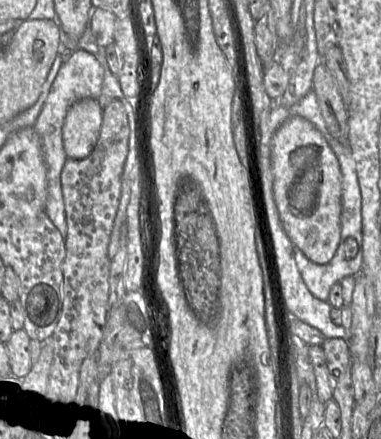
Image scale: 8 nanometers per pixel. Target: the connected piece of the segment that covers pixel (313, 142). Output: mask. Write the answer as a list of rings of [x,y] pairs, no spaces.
[[[293,116],[284,121],[271,140],[273,196],[284,231],[313,263],[324,265],[334,257],[340,243],[342,174],[337,157],[321,132],[308,120]]]

